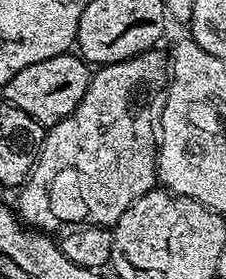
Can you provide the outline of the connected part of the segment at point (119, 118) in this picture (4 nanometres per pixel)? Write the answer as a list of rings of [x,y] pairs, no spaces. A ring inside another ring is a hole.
[[[158,48],[146,49],[143,53],[133,55],[129,59],[125,59],[121,63],[113,63],[112,65],[98,66],[91,74],[91,82],[85,91],[83,98],[74,111],[65,119],[61,119],[61,123],[50,126],[46,130],[43,146],[39,149],[39,158],[35,161],[35,165],[31,168],[31,173],[23,182],[19,193],[19,205],[17,204],[17,212],[24,222],[30,228],[40,231],[55,231],[59,224],[63,227],[74,227],[76,225],[101,225],[104,227],[114,227],[121,219],[121,215],[125,215],[125,211],[134,201],[141,199],[141,195],[145,195],[157,185],[157,170],[155,167],[155,158],[157,156],[157,109],[155,105],[155,96],[162,94],[169,84],[169,57],[166,52],[159,53]]]

